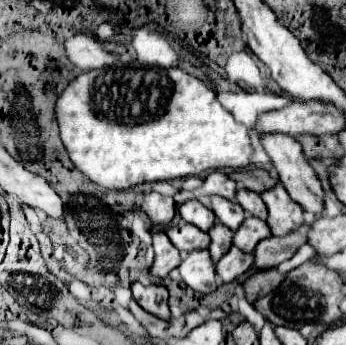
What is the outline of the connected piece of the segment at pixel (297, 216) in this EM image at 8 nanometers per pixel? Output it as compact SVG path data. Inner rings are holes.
M280 183L264 191L262 199L268 207L268 225L272 227L272 235L288 235L288 231L296 231L304 225L304 209L292 201Z

